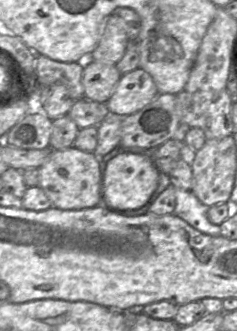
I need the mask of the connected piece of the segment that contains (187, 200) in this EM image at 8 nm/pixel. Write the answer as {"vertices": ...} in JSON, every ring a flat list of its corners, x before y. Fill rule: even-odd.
{"vertices":[[175,188,176,216,187,222,196,230,210,236,221,236,221,227,209,221,209,207,199,201,192,191]]}

